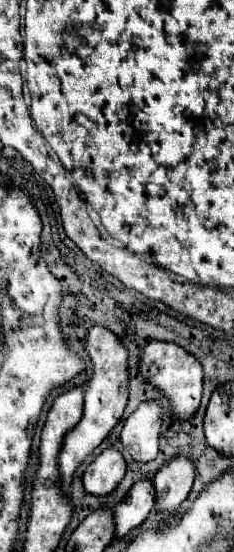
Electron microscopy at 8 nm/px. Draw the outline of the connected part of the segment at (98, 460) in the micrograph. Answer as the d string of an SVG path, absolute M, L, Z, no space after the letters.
M108 448L100 456L96 456L94 462L86 468L82 476L84 488L94 496L106 496L124 478L124 472L126 472L124 456L116 448Z

